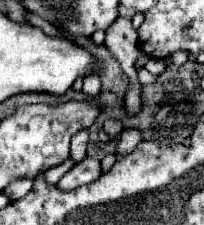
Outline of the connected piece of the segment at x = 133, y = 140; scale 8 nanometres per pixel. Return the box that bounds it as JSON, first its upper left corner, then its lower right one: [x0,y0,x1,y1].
[116,129,142,153]

